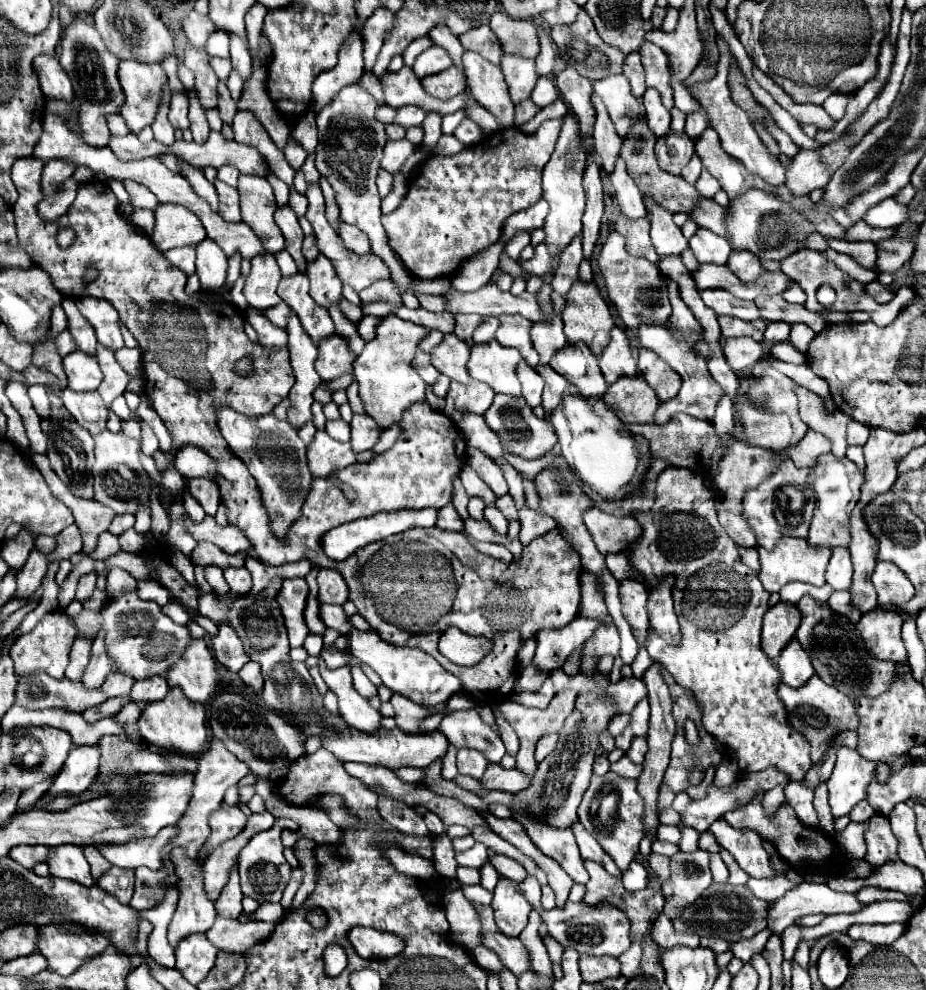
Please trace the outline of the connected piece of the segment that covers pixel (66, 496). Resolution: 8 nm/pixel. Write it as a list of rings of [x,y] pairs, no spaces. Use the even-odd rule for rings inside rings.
[[[33,455],[33,465],[41,471],[41,475],[45,477],[47,485],[51,487],[53,495],[65,503],[73,517],[75,517],[75,523],[81,531],[81,537],[83,537],[83,551],[73,555],[69,561],[71,563],[79,563],[85,555],[91,555],[97,547],[97,537],[109,529],[113,517],[115,517],[115,511],[97,503],[97,501],[85,501],[81,497],[75,497],[65,485],[63,481],[53,473],[53,469],[49,467],[49,459],[43,457],[43,455]]]

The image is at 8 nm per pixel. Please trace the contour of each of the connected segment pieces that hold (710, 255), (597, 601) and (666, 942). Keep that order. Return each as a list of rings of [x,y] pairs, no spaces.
[[[697,229],[697,233],[689,241],[689,247],[693,249],[699,263],[727,265],[727,259],[731,255],[729,243],[709,229]]]
[[[587,571],[581,573],[581,605],[579,605],[579,617],[589,619],[601,619],[607,623],[613,623],[605,603],[601,601],[601,595],[597,593],[595,577]]]
[[[663,912],[654,921],[651,934],[661,951],[678,945],[696,948],[700,944],[700,937],[696,933],[675,933],[671,921]]]

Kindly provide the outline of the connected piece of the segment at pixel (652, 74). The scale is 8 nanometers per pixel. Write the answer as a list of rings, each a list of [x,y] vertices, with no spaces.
[[[643,43],[641,49],[641,61],[645,67],[645,75],[647,75],[647,85],[655,87],[661,93],[663,105],[667,109],[673,107],[673,89],[669,85],[669,73],[667,73],[667,55],[663,53],[661,47],[653,45],[653,43]]]

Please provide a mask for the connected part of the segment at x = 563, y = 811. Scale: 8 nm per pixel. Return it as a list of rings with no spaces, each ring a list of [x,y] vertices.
[[[595,689],[589,693],[577,695],[575,709],[565,719],[565,725],[559,733],[555,751],[549,753],[549,757],[545,757],[539,763],[539,773],[535,773],[531,785],[525,791],[521,791],[517,795],[501,793],[501,791],[487,791],[487,789],[481,789],[479,781],[465,777],[465,775],[457,775],[455,783],[471,793],[475,791],[477,797],[483,797],[483,801],[487,805],[491,805],[491,803],[503,803],[507,807],[531,805],[531,811],[537,813],[539,817],[543,817],[549,825],[569,827],[573,821],[577,821],[577,807],[579,807],[581,797],[583,797],[585,789],[589,787],[589,779],[593,775],[593,761],[595,761],[595,751],[599,747],[601,729],[607,729],[611,719],[617,715],[617,713],[613,713],[613,705],[609,705],[609,701],[601,701],[603,691],[605,689]]]

